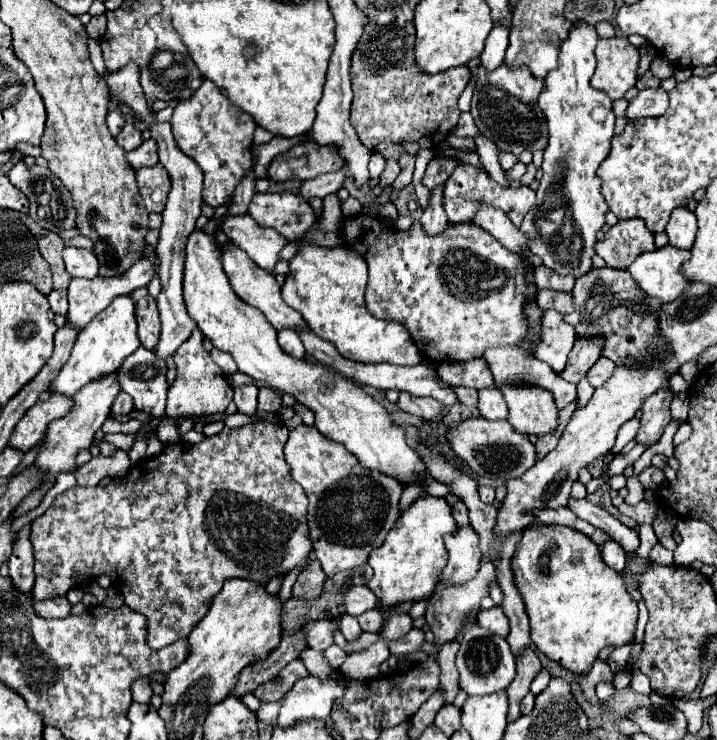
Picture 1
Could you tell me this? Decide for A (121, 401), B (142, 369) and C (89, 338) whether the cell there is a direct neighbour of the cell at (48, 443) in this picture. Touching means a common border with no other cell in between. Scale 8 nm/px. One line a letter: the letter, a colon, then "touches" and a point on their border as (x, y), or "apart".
A: touches (112, 403)
B: touches (117, 382)
C: touches (92, 382)

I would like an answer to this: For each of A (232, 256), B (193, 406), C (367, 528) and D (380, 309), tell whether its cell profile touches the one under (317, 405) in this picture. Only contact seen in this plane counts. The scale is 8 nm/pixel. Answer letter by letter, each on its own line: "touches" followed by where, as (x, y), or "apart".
A: touches (238, 295)
B: touches (201, 330)
C: touches (356, 458)
D: apart

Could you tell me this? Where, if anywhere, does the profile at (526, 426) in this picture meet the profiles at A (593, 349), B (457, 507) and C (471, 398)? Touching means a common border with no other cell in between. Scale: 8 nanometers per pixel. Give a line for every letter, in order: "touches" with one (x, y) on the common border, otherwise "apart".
A: apart
B: apart
C: apart

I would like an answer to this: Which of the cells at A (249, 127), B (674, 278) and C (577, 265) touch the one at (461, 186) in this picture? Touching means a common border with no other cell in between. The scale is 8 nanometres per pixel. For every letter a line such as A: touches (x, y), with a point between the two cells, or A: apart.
A: apart
B: apart
C: touches (528, 210)

